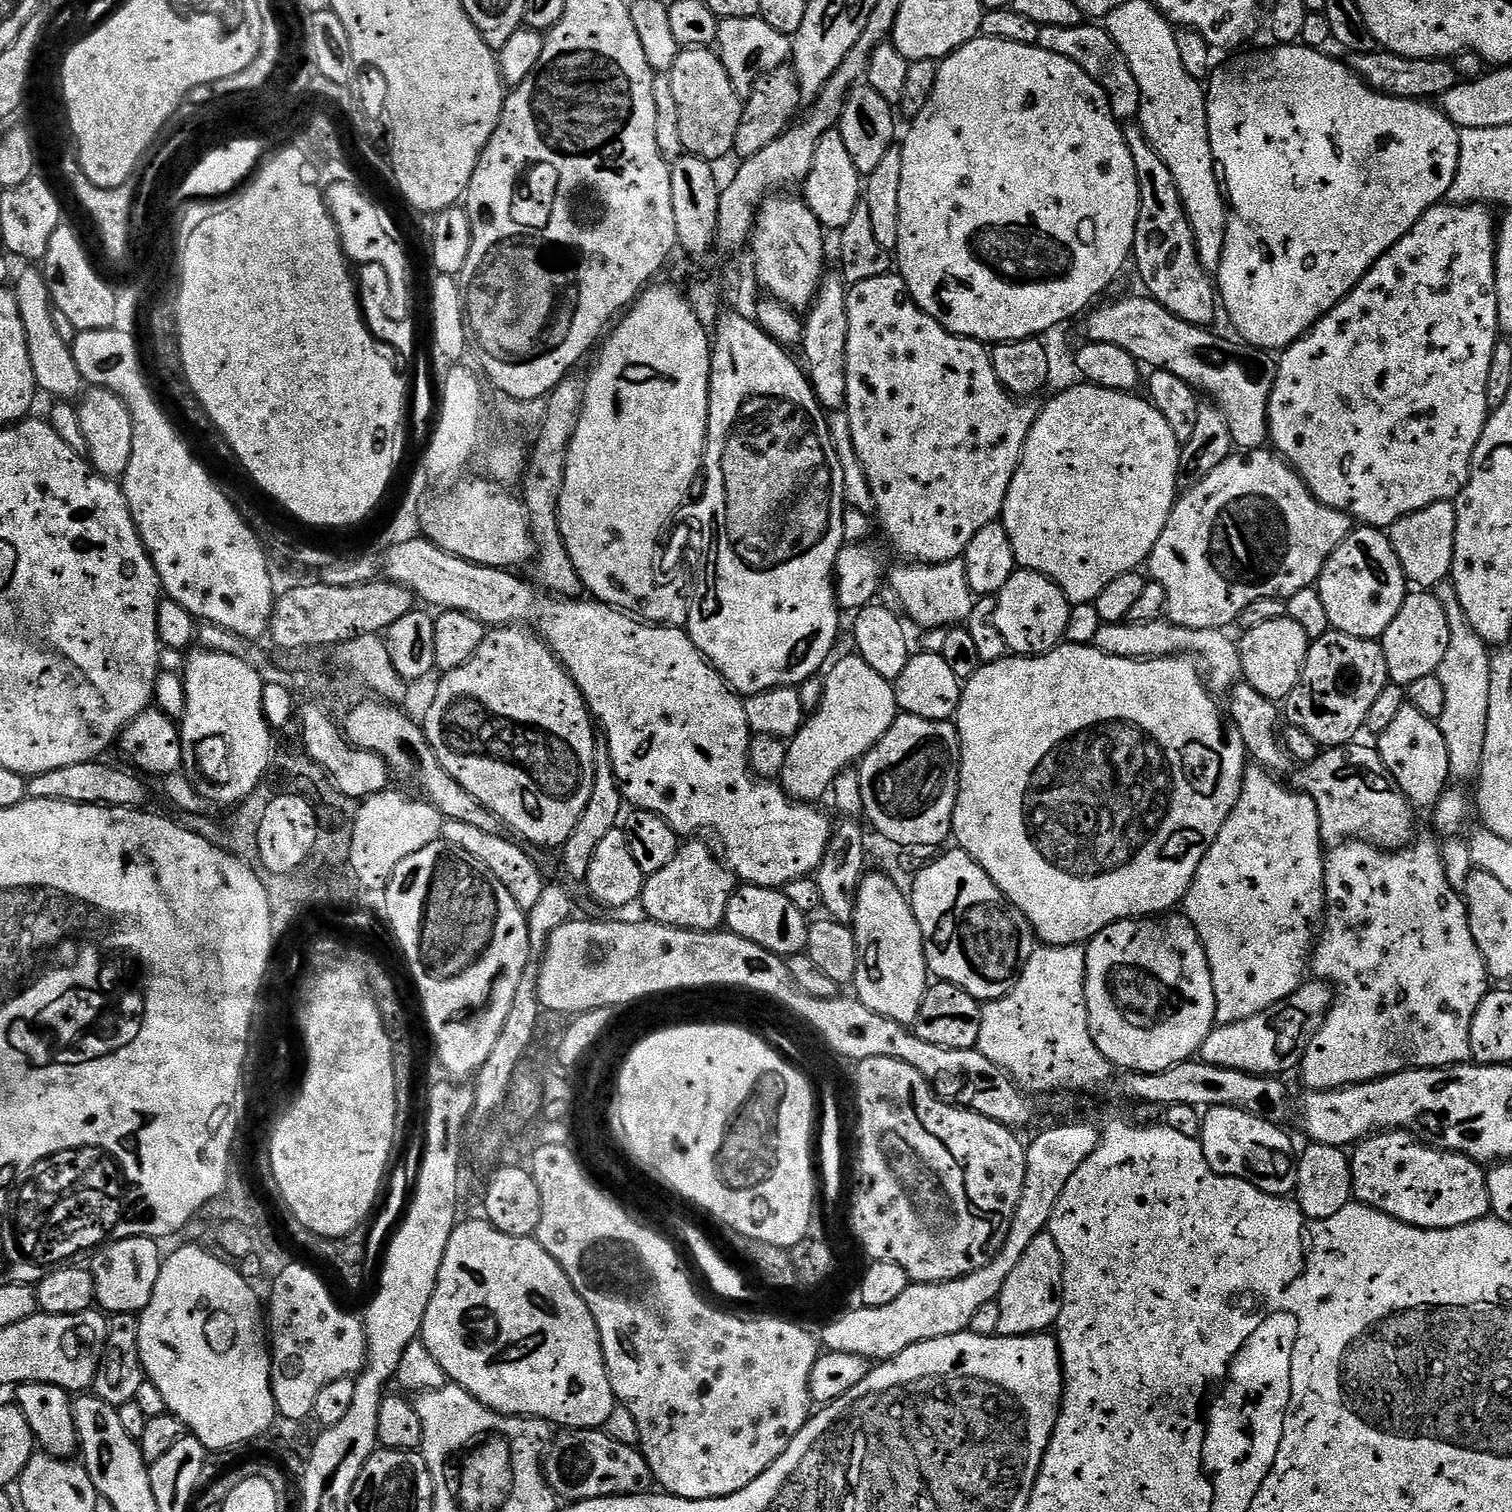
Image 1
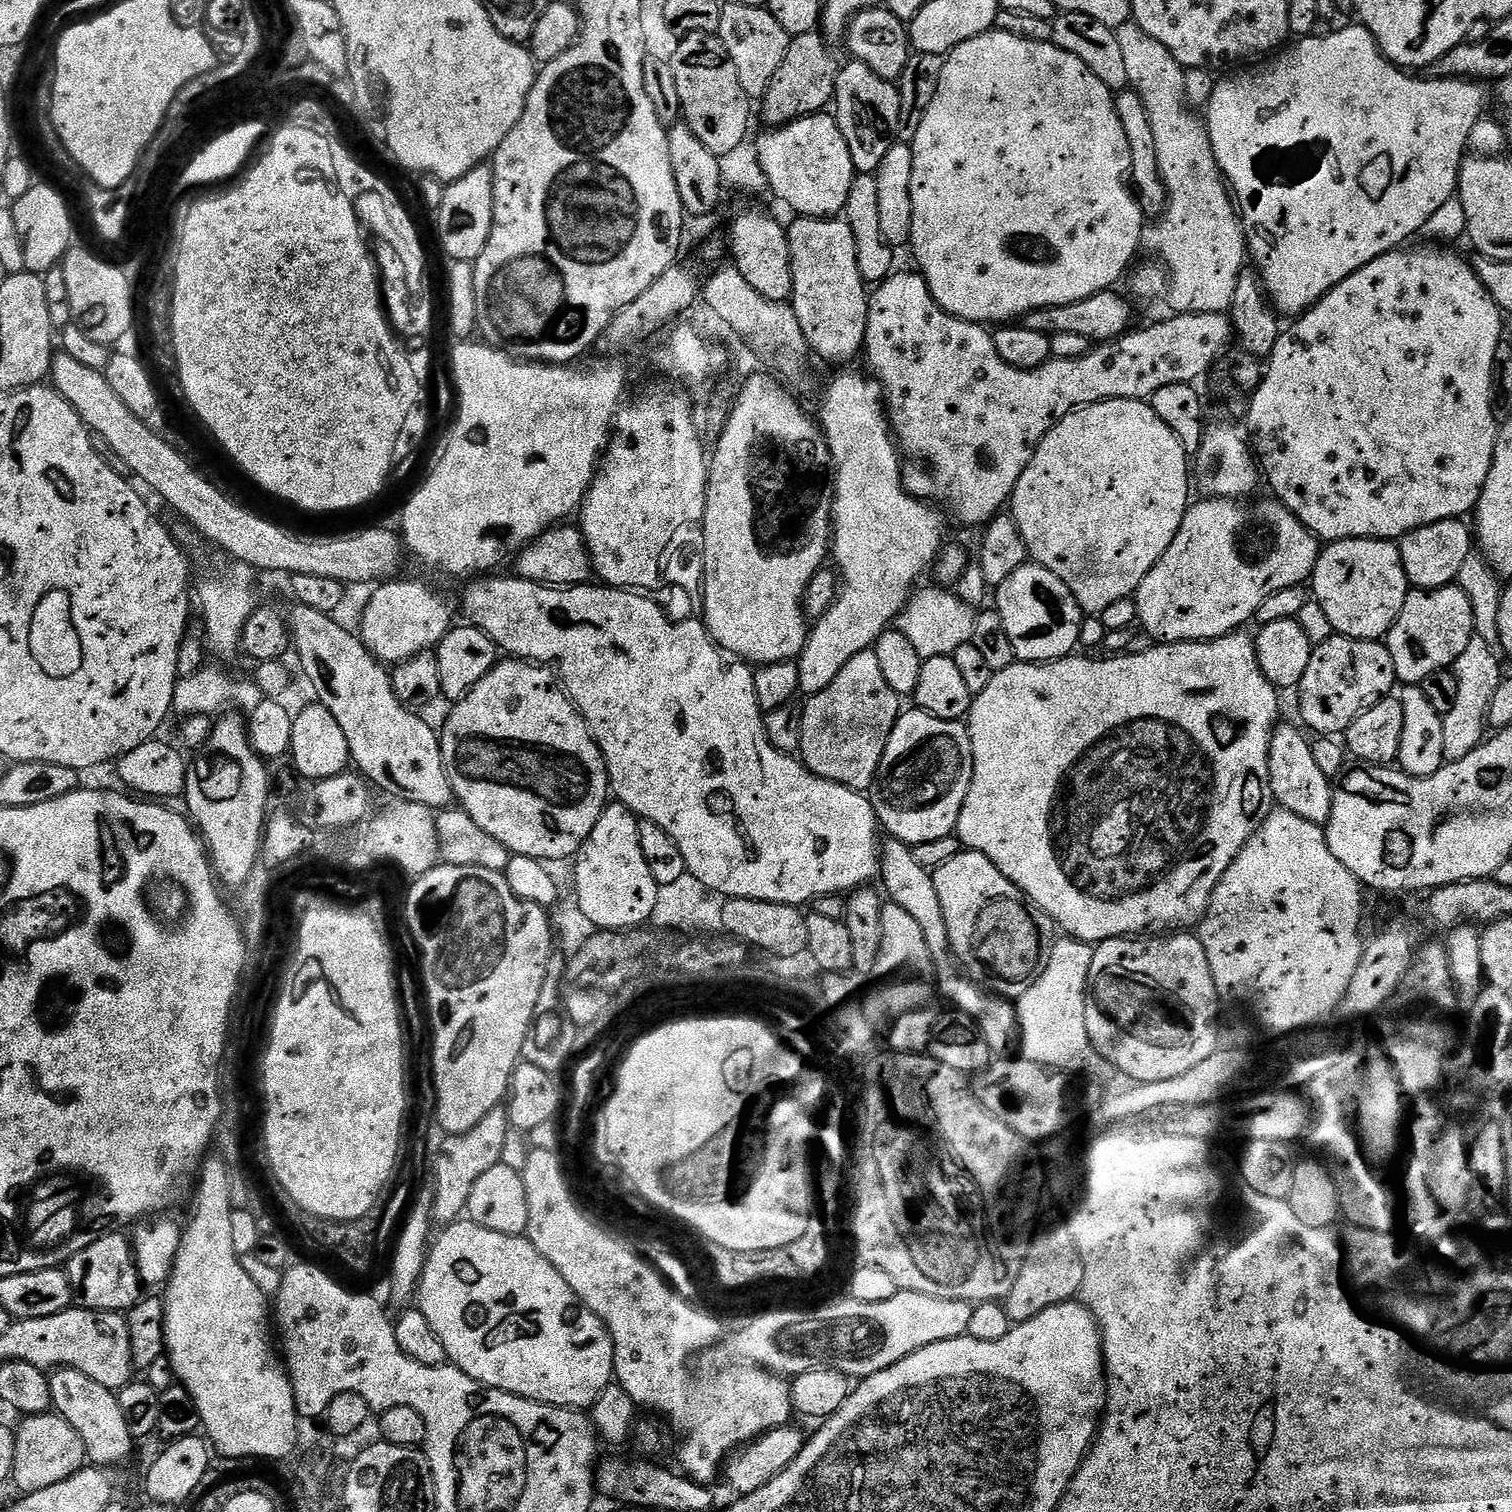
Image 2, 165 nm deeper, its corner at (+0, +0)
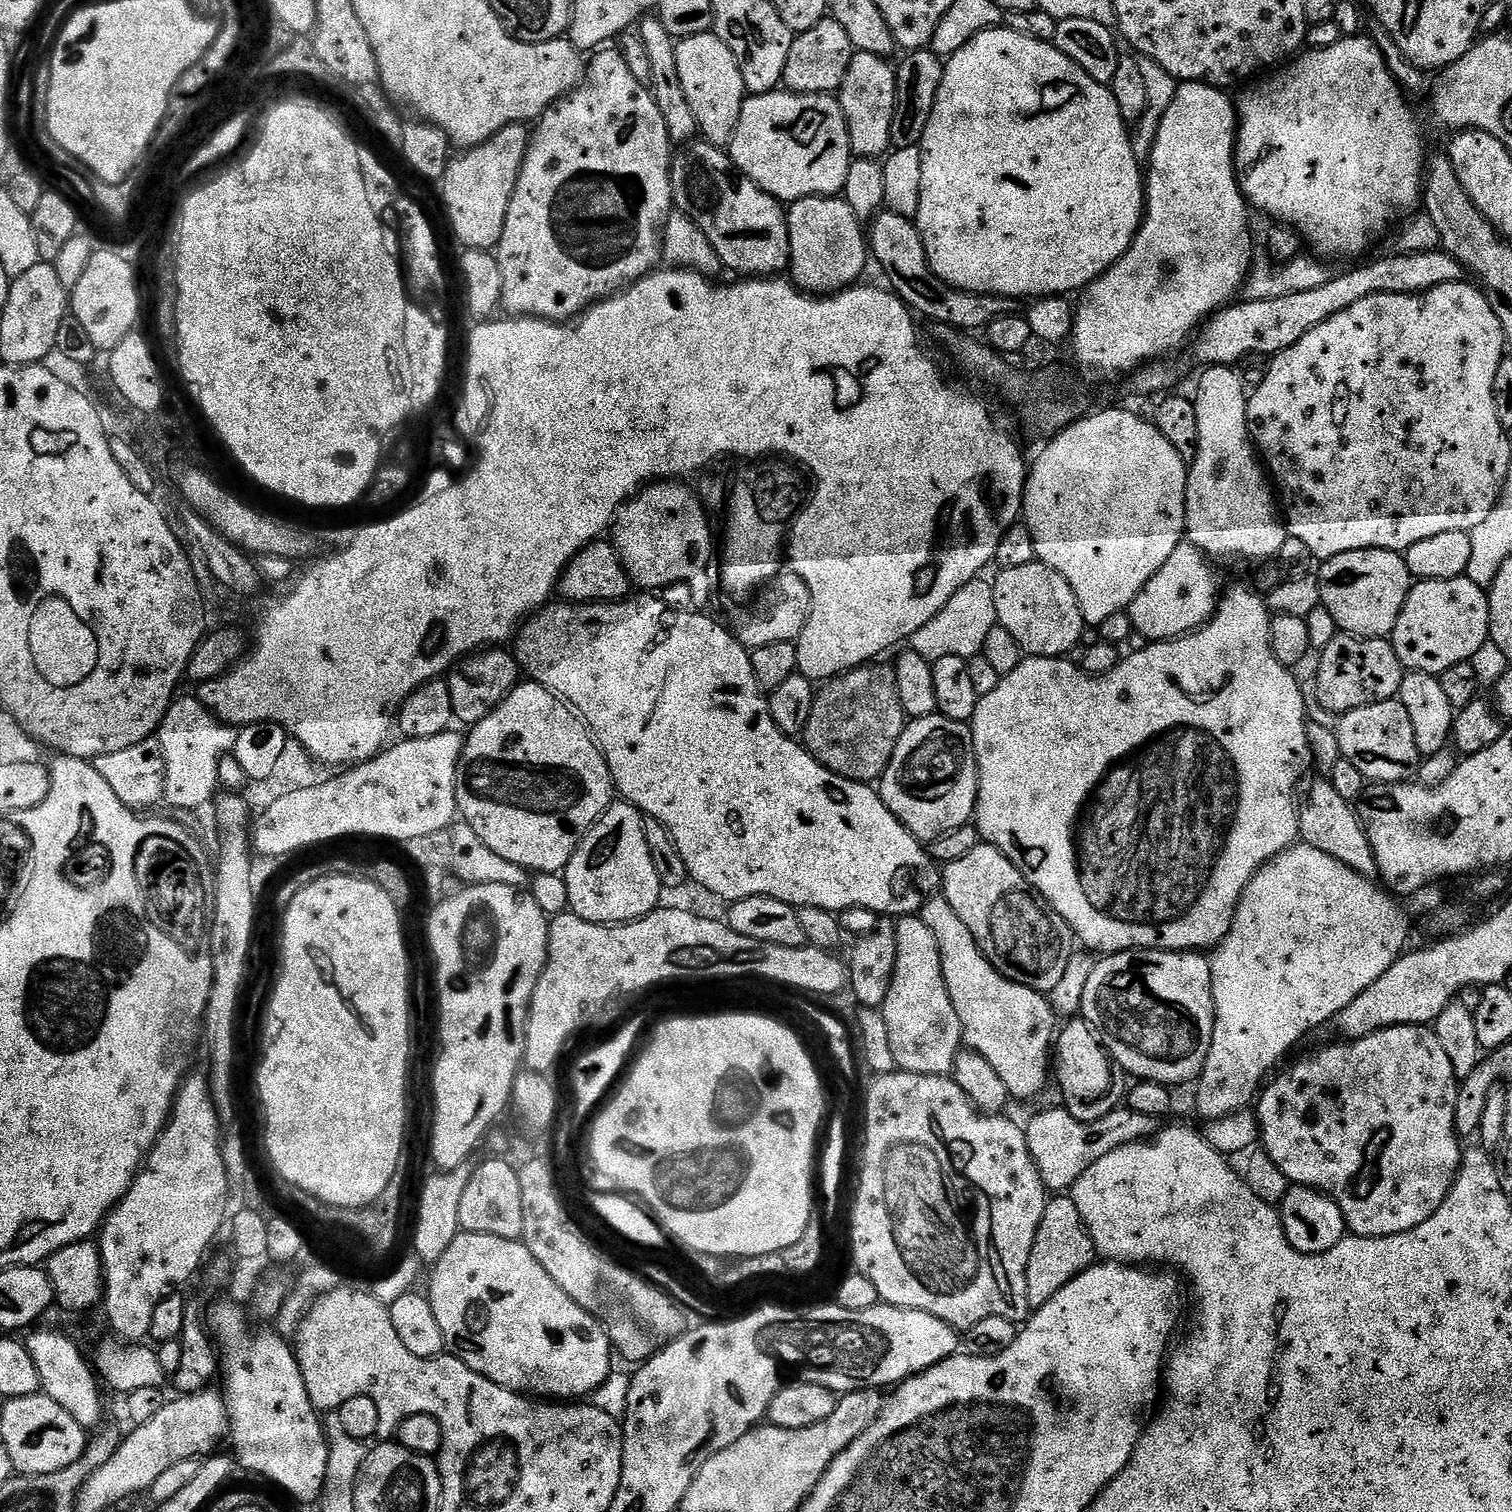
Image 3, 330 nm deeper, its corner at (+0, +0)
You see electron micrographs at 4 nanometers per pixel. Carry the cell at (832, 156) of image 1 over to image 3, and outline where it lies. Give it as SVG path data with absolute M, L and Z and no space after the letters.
M787 90L767 92L761 96L749 95L745 99L736 129L732 131L730 155L741 176L749 176L763 192L781 202L811 196L840 196L854 159L839 99L832 94L803 96L800 92Z

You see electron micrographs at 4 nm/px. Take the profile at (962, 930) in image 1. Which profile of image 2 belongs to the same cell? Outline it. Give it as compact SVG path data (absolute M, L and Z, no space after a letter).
M961 850L957 856L950 858L950 862L935 869L932 877L934 890L938 890L938 902L942 902L942 918L946 920L952 954L964 975L1001 998L1019 998L1026 994L1042 971L1042 948L1040 952L1040 928L1020 888L1014 886L1014 882L1010 882L1010 878L1006 878L994 862L990 862L990 858L971 850Z

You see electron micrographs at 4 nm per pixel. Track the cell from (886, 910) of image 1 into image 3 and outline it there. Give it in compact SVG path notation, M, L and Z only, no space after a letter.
M919 915L901 916L896 920L896 965L892 971L890 990L884 999L882 1011L886 1030L890 1030L890 1046L894 1050L894 1058L903 1071L931 1076L948 1076L951 1073L956 1056L962 1050L960 1019L944 981L938 942Z

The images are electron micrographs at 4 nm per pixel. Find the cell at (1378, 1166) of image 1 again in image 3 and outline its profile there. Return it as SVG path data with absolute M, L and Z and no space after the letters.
M1399 1024L1393 1028L1379 1028L1377 1032L1371 1032L1368 1036L1363 1036L1358 1040L1351 1042L1340 1042L1344 1044L1332 1044L1329 1048L1324 1048L1321 1052L1316 1052L1313 1056L1308 1056L1305 1060L1297 1062L1293 1068L1288 1068L1264 1093L1261 1091L1260 1105L1254 1108L1254 1115L1260 1122L1260 1140L1262 1141L1263 1151L1268 1153L1271 1160L1278 1166L1278 1170L1282 1170L1282 1174L1288 1177L1293 1185L1303 1186L1306 1188L1315 1188L1329 1196L1332 1201L1340 1207L1344 1215L1344 1222L1349 1233L1358 1236L1397 1236L1403 1232L1410 1231L1411 1228L1416 1228L1422 1222L1426 1222L1438 1210L1438 1206L1448 1197L1448 1192L1456 1182L1456 1174L1460 1171L1462 1163L1462 1151L1460 1152L1461 1141L1458 1139L1456 1131L1456 1103L1460 1097L1460 1084L1454 1066L1450 1066L1450 1058L1446 1058L1446 1050L1442 1050L1442 1042L1438 1042L1435 1031L1431 1027L1422 1024Z

